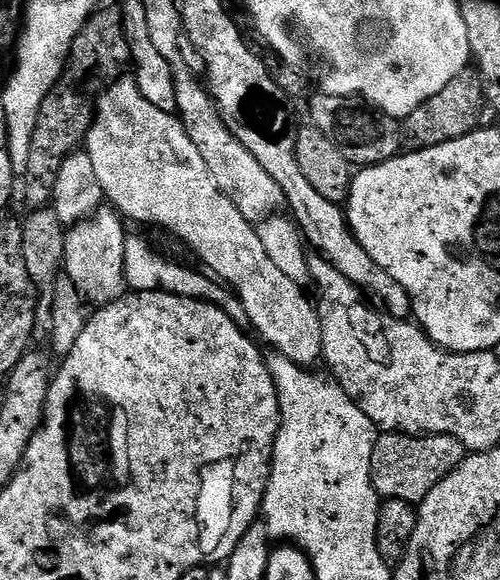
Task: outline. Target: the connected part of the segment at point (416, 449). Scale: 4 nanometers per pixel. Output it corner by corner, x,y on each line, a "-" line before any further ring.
383,432
373,446
371,481
380,497
418,505
429,490
441,482
468,455
467,447
452,436
407,436
403,432

